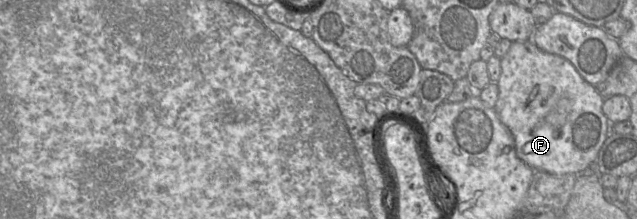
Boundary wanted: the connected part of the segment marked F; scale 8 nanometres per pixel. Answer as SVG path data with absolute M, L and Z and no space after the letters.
M531 40L514 41L501 58L501 75L497 82L498 99L494 110L514 137L517 156L534 171L553 175L596 171L600 148L611 132L611 123L603 113L604 98L596 87L582 78L570 61L540 50Z

